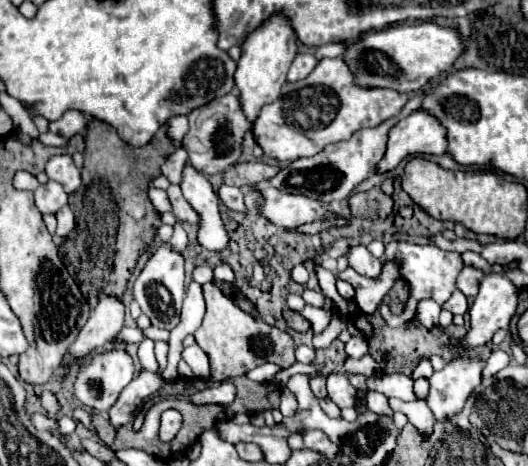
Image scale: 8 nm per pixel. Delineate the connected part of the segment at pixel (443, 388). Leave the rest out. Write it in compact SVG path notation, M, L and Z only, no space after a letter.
M462 355L460 359L448 361L444 365L444 369L434 371L434 375L430 377L430 393L428 393L426 401L428 401L436 419L448 419L450 415L458 413L464 407L468 395L482 381L482 369L484 369L484 361L478 355Z

